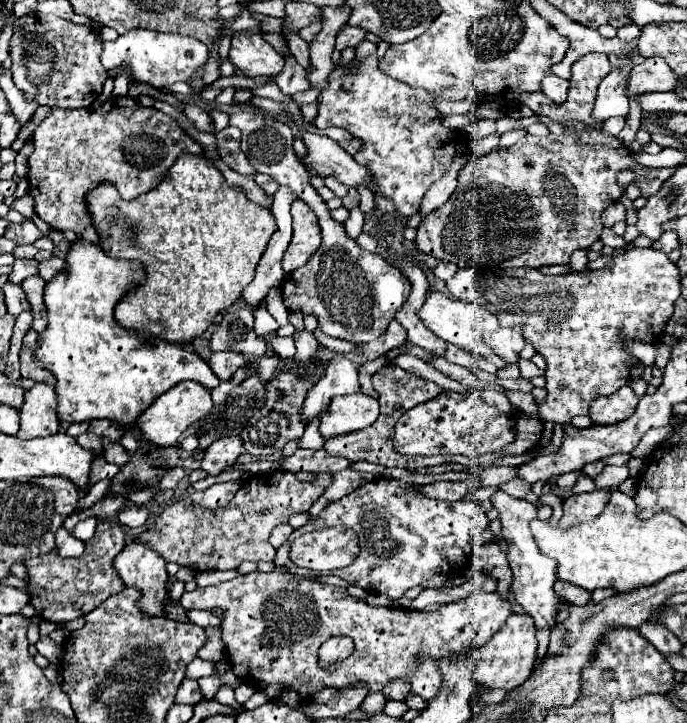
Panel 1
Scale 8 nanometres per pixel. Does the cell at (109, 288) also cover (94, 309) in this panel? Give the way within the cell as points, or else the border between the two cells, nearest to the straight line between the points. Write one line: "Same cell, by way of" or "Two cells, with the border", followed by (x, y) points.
Same cell, by way of (102, 303)

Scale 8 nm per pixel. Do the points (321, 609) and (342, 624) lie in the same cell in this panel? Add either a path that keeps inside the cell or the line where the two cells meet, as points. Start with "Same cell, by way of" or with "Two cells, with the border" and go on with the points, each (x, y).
Same cell, by way of (335, 622)

